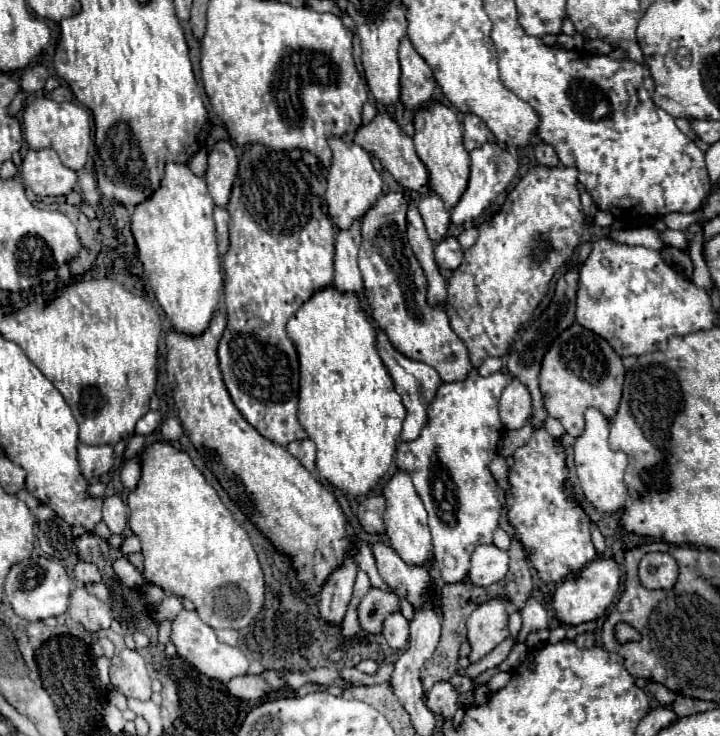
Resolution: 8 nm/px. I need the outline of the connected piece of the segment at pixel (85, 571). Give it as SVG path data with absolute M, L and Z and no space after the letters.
M82 561L74 567L74 575L80 583L100 583L102 581L102 573L98 571L98 567L90 563L82 563Z

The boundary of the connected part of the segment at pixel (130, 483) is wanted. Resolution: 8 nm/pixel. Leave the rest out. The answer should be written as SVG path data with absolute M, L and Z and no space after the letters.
M134 457L134 459L126 461L126 465L124 465L122 473L120 473L120 479L122 479L124 487L130 489L130 491L134 491L136 485L138 485L138 481L140 481L140 477L142 477L142 459Z

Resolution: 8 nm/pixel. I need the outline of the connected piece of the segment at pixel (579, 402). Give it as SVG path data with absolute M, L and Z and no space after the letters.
M574 323L562 331L548 347L540 369L540 391L544 409L550 417L558 419L570 437L578 437L584 431L584 409L596 407L606 417L614 417L624 383L622 359L600 335Z

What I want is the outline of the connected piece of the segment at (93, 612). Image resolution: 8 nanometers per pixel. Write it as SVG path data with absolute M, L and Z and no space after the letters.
M76 587L70 595L68 613L74 621L82 623L88 631L108 629L110 627L110 607L92 595L86 587Z

